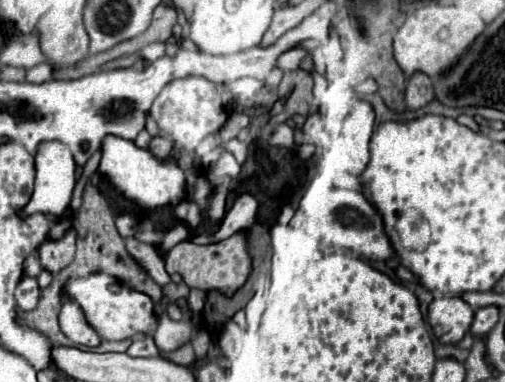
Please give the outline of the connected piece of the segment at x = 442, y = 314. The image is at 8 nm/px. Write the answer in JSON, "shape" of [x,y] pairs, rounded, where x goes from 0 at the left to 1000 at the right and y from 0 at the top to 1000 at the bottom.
{"shape":[[[873,775],[850,796],[850,848],[873,901],[905,901],[937,843],[937,806],[909,775]]]}

